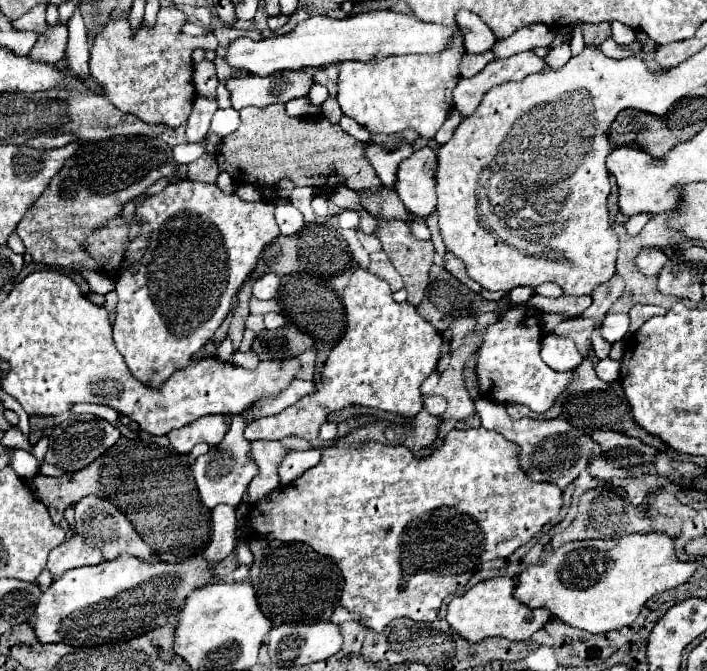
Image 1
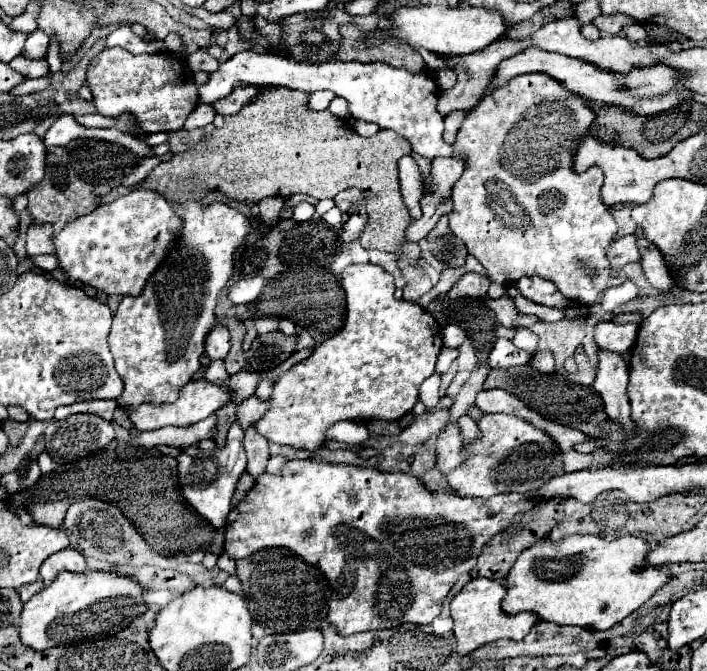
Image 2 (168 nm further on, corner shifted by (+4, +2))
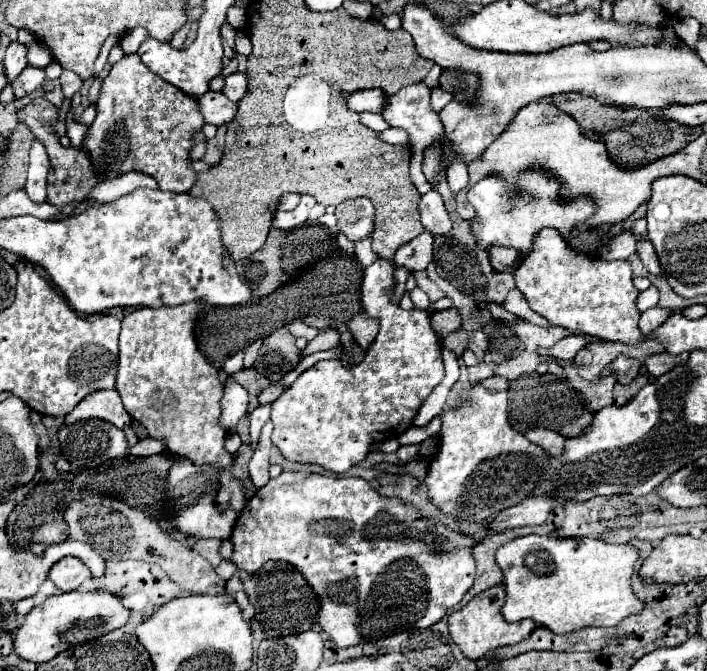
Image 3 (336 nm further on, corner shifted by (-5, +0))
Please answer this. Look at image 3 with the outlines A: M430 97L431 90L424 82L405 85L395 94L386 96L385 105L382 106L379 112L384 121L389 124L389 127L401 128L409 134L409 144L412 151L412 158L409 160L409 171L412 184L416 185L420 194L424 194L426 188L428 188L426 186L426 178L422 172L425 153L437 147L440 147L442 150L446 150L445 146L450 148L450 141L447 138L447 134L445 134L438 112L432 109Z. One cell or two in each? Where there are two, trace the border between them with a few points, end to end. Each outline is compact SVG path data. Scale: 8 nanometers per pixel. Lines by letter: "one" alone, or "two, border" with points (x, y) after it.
A: one

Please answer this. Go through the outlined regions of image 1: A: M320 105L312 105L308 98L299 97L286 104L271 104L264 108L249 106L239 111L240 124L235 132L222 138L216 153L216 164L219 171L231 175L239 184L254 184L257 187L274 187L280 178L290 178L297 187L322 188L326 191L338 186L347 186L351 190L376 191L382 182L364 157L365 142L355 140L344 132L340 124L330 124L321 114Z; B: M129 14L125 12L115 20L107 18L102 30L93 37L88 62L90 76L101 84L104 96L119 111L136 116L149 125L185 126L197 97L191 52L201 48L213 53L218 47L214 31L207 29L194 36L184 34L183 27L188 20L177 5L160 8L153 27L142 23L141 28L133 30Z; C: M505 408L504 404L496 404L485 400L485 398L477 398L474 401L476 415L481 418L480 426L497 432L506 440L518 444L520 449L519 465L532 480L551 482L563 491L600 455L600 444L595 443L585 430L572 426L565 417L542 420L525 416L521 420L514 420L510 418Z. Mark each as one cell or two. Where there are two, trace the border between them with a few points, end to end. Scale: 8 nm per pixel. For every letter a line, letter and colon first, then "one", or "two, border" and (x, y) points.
A: two, border (286, 104), (284, 109), (291, 116), (320, 114)
B: one
C: one

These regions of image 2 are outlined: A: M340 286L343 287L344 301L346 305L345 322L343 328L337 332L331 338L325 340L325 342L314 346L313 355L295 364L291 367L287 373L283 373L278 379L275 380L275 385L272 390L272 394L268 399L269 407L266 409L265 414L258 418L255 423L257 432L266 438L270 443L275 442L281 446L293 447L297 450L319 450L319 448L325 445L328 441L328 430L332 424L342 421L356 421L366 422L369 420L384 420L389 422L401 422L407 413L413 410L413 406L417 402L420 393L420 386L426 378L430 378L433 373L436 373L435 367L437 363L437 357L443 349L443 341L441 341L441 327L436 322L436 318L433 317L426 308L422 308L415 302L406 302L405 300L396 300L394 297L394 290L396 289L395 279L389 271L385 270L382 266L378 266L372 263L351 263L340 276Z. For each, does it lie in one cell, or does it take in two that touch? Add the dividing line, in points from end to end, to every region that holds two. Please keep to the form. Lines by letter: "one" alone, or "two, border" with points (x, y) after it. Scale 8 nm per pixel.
A: one

